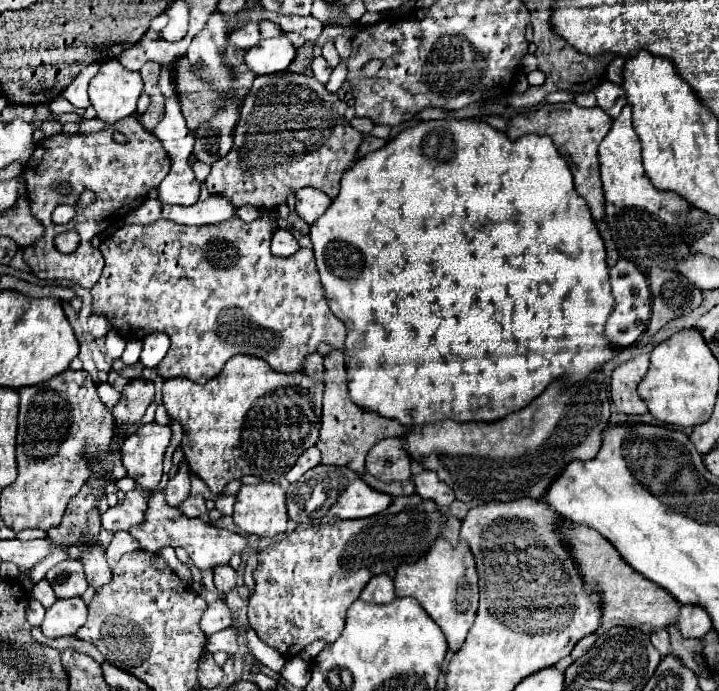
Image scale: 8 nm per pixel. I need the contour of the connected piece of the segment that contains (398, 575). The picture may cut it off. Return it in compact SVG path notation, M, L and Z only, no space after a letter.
M437 537L429 547L429 553L415 561L413 565L399 565L395 571L395 595L397 597L413 597L429 617L443 629L449 649L457 651L465 641L477 613L477 567L473 561L473 553L467 541L459 541L457 545L449 543L445 537Z

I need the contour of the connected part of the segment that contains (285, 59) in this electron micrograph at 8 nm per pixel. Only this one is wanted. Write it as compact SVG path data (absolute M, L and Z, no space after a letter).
M285 35L273 39L261 39L245 55L247 67L257 75L285 71L293 59L295 59L295 47Z

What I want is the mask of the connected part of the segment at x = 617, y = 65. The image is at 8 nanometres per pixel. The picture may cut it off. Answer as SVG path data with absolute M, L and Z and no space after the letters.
M615 57L611 63L609 63L609 69L607 69L607 79L621 85L621 65L625 65L625 59L621 57Z

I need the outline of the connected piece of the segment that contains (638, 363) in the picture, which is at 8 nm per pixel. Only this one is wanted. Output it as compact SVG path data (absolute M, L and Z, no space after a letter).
M641 353L635 359L619 365L611 377L611 399L619 413L639 417L647 413L647 405L637 393L637 385L645 377L649 367L649 355Z

